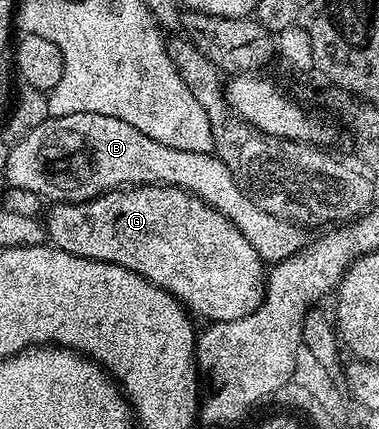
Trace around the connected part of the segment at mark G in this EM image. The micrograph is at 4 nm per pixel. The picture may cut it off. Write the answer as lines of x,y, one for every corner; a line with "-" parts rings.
141,184
103,192
93,200
79,200
76,204
56,202
49,208
52,209
46,219
46,236
51,247
82,258
122,266
166,290
189,313
205,316
205,321
241,320
258,310
264,301
266,264
254,246
242,238
240,231
221,212
181,188
172,188
169,184

